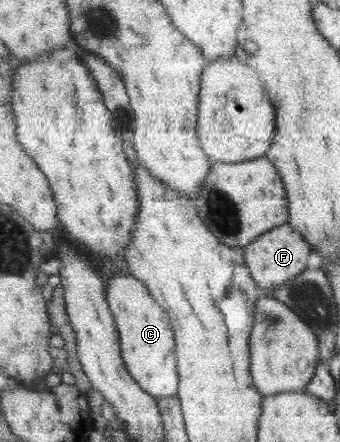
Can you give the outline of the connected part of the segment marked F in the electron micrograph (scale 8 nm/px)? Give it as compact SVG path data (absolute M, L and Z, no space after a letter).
M288 222L256 237L250 245L245 246L244 250L251 275L259 283L264 295L271 296L277 288L296 278L308 268L308 256L312 253L312 246L304 235Z

